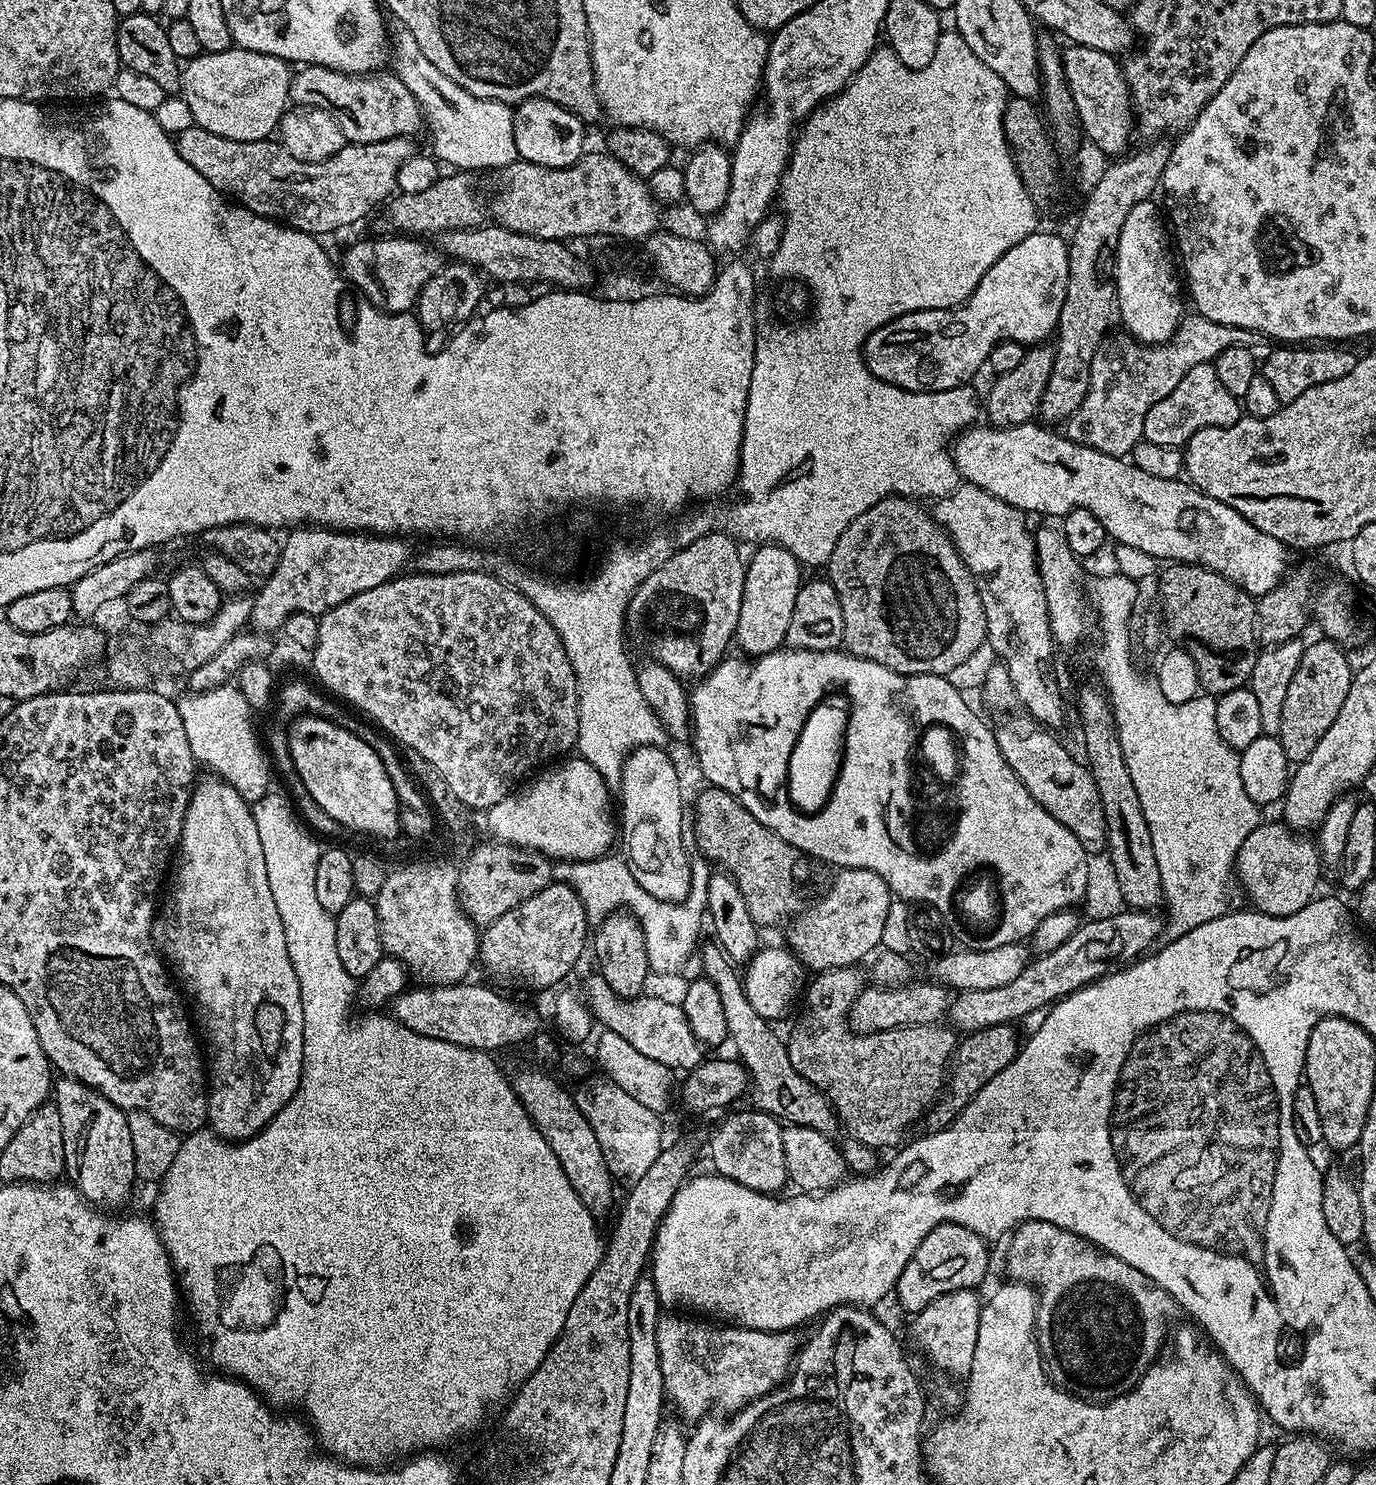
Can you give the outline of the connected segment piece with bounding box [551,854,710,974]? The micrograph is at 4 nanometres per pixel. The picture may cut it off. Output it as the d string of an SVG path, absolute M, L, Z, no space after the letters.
M607 854L596 860L573 860L551 865L553 881L569 884L577 894L589 921L599 922L617 910L627 910L640 921L644 935L649 969L656 972L679 973L685 962L697 951L696 939L700 936L700 919L706 916L706 890L710 875L709 861L696 858L691 861L692 885L683 903L660 901L652 897L634 880L630 866L623 855Z

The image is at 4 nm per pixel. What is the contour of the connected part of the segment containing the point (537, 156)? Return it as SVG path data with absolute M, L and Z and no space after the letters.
M532 96L529 100L515 105L512 108L512 122L517 157L526 162L534 162L538 166L565 168L578 163L586 151L585 121L579 120L570 110L549 100L543 100L541 96Z

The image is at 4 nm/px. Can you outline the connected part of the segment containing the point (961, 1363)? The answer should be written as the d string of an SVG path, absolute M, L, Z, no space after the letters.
M971 1288L954 1290L950 1294L942 1294L930 1302L920 1312L911 1317L912 1336L916 1344L928 1355L928 1360L940 1372L949 1372L952 1378L967 1378L970 1374L970 1366L974 1366L974 1346L978 1346L978 1322L980 1321L980 1310L982 1307L982 1296L979 1291Z

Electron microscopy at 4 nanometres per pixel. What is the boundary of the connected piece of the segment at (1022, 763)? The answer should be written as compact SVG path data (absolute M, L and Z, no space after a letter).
M1000 724L995 725L994 731L1002 758L1010 762L1010 770L1014 770L1022 786L1030 790L1030 798L1034 798L1034 802L1038 802L1038 806L1042 806L1051 816L1058 818L1058 822L1062 822L1062 826L1066 826L1066 830L1082 842L1085 852L1103 853L1106 848L1106 818L1102 814L1102 802L1087 763L1079 759L1076 761L1052 737L1055 735L1043 727L1032 726L1029 732L1020 732L1016 724Z

